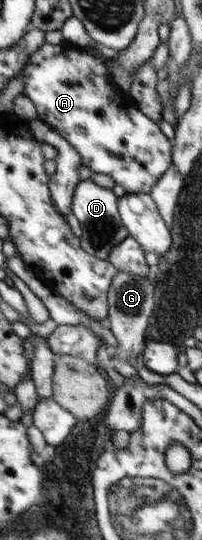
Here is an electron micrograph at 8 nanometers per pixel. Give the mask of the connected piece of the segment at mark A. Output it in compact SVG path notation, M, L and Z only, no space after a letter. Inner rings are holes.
M44 42L40 48L27 58L18 73L25 79L22 95L33 104L37 118L59 133L80 156L80 164L88 167L91 173L101 173L123 187L124 193L148 193L171 163L170 141L162 135L158 124L148 116L138 113L136 105L124 105L127 96L114 91L106 81L106 67L102 59L93 57L84 49L64 51L58 44Z

